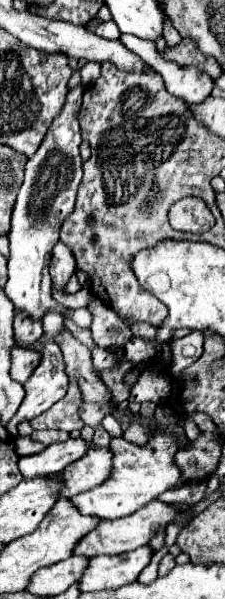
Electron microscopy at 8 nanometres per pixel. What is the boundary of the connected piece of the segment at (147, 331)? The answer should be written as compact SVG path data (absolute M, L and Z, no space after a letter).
M125 321L127 325L129 325L129 329L135 333L135 335L139 335L139 337L143 337L143 339L153 339L155 337L155 325L149 325L149 323L129 323L129 321Z

